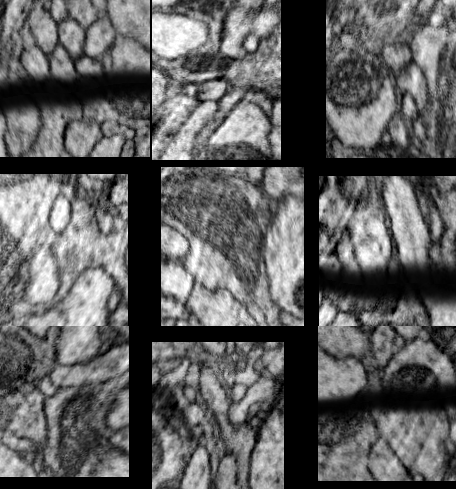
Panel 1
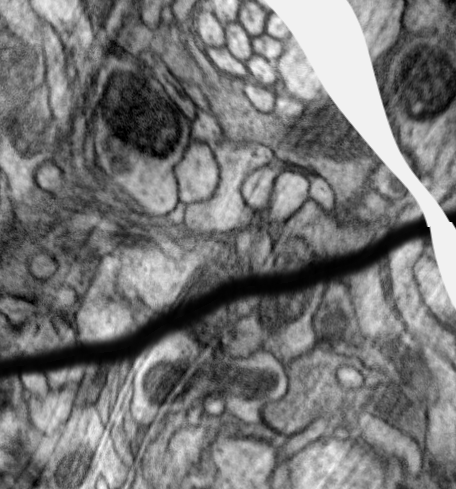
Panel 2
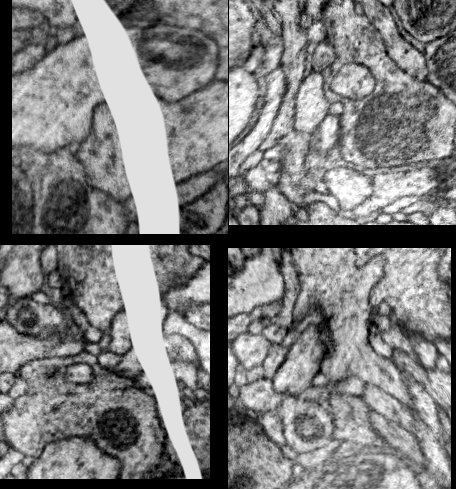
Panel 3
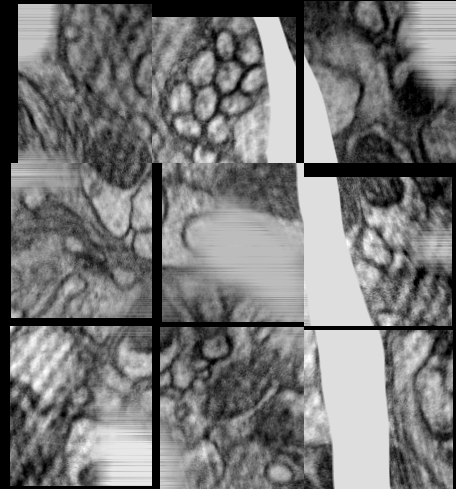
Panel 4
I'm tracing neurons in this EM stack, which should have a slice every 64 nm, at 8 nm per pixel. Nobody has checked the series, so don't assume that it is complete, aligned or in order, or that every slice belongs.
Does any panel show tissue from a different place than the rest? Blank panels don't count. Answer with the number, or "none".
3

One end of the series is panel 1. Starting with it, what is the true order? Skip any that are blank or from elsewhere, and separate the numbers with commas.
1, 4, 2

